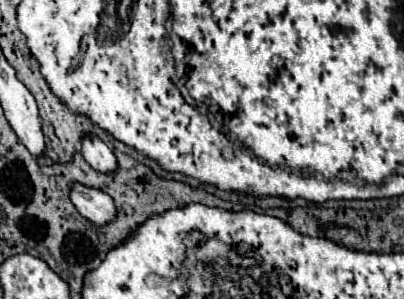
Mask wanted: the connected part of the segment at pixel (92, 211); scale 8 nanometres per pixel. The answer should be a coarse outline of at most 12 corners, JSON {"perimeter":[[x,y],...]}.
{"perimeter":[[73,183],[69,199],[95,225],[115,217],[113,199]]}

